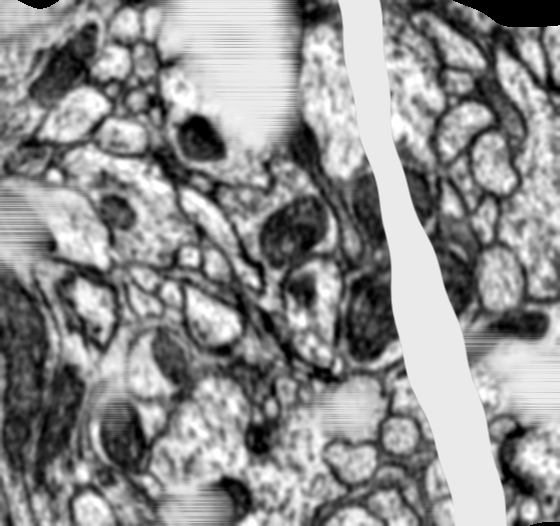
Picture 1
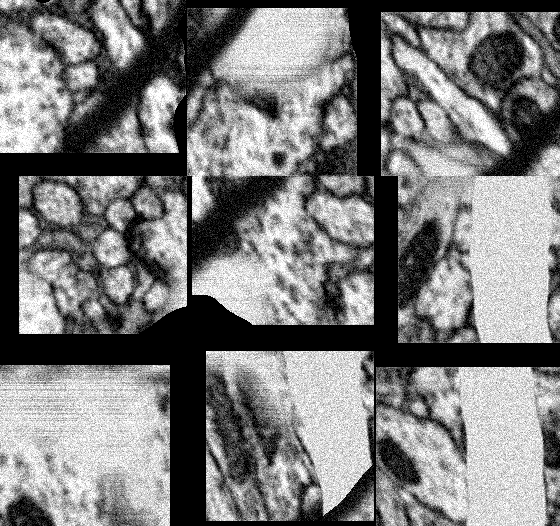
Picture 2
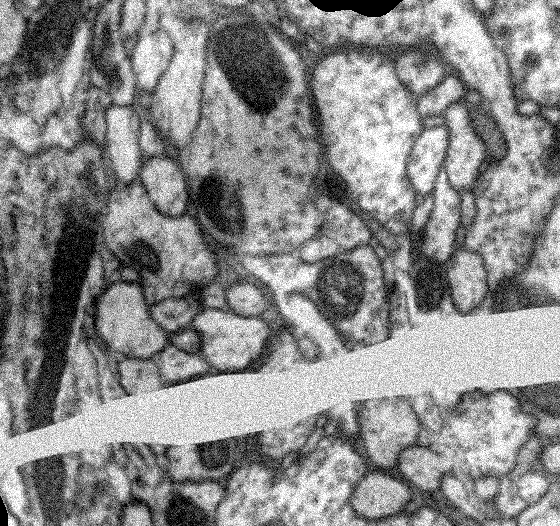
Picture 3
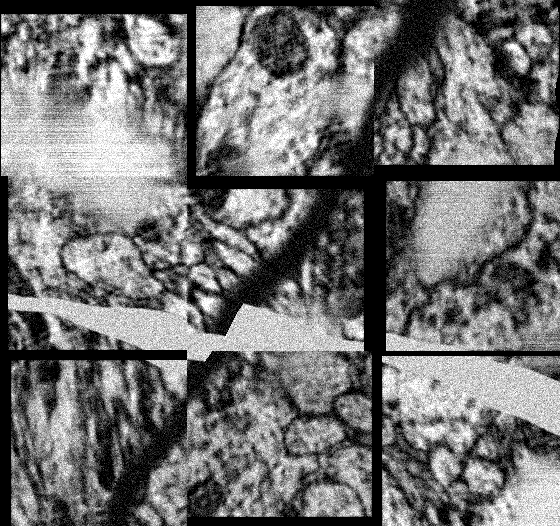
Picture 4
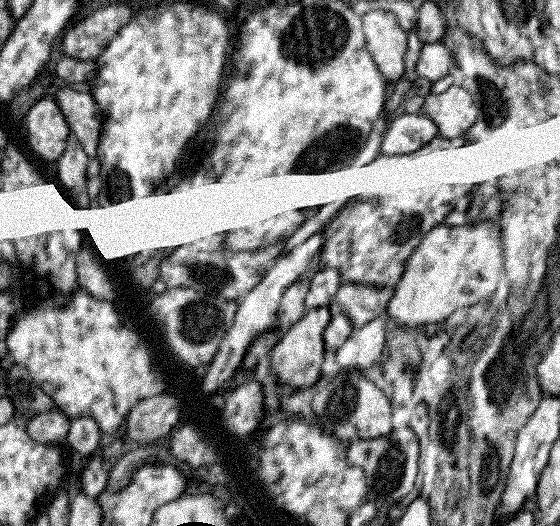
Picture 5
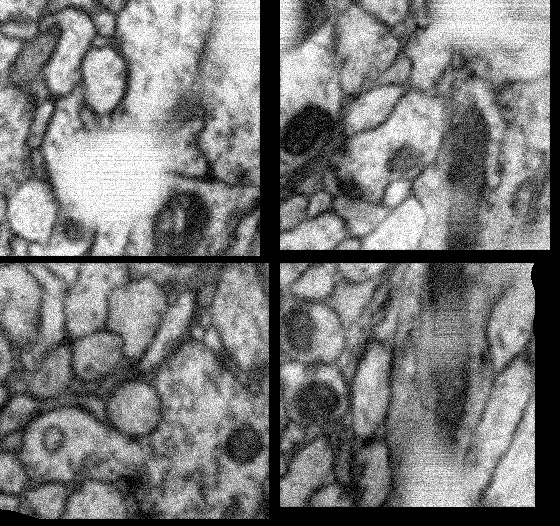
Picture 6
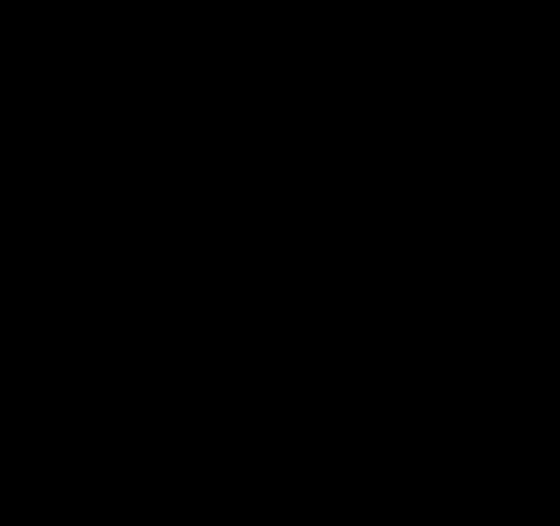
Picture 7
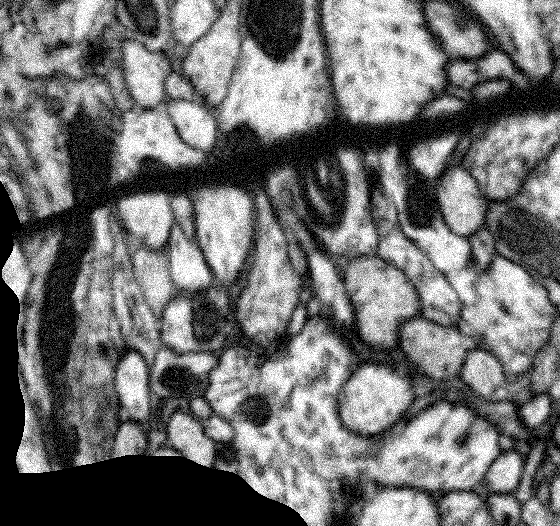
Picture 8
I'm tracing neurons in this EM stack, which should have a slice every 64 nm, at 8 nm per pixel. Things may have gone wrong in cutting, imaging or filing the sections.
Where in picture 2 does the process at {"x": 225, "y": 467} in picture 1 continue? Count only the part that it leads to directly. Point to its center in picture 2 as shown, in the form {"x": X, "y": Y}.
{"x": 253, "y": 245}

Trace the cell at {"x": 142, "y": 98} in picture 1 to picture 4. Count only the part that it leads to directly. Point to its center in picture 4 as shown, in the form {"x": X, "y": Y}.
{"x": 152, "y": 120}

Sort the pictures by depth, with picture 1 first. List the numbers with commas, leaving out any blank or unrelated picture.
1, 2, 5, 4, 3, 8, 6

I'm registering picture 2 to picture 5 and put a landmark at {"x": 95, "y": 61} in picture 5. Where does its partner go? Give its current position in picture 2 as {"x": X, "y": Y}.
{"x": 66, "y": 69}

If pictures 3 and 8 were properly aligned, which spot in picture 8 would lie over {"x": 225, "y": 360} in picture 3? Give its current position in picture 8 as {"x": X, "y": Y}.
{"x": 224, "y": 263}

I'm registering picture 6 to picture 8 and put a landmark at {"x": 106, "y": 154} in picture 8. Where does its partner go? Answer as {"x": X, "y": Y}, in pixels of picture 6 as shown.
{"x": 453, "y": 152}

